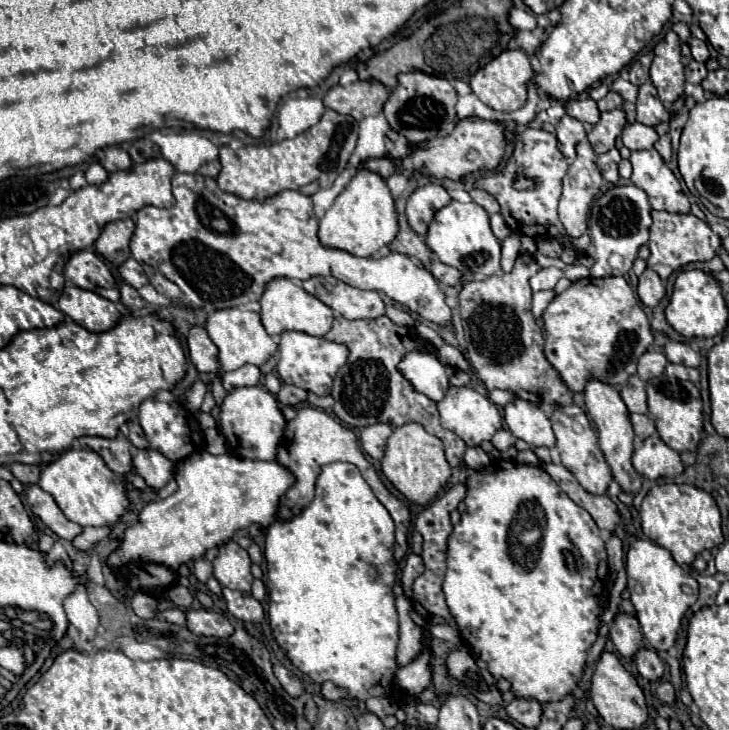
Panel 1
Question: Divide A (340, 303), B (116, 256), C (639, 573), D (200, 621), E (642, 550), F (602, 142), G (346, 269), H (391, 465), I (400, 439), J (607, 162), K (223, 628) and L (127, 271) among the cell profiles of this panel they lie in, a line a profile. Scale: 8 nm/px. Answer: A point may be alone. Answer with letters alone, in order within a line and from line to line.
A
B
C E
D K
F
G
H I
J
L

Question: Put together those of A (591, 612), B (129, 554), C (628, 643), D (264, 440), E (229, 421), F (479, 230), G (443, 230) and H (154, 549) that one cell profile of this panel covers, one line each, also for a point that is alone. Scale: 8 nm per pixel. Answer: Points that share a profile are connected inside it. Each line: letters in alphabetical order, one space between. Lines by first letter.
A
B H
C
D E
F G

